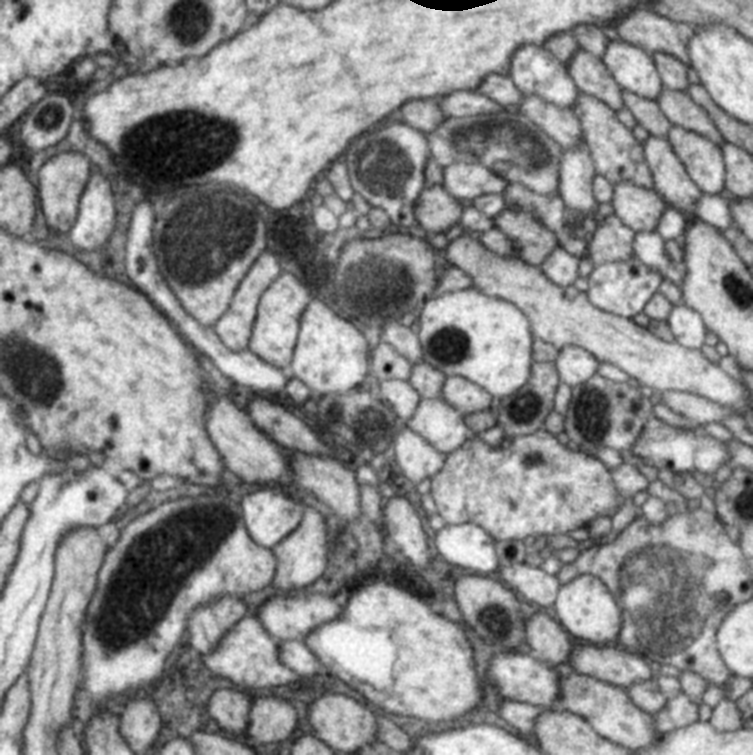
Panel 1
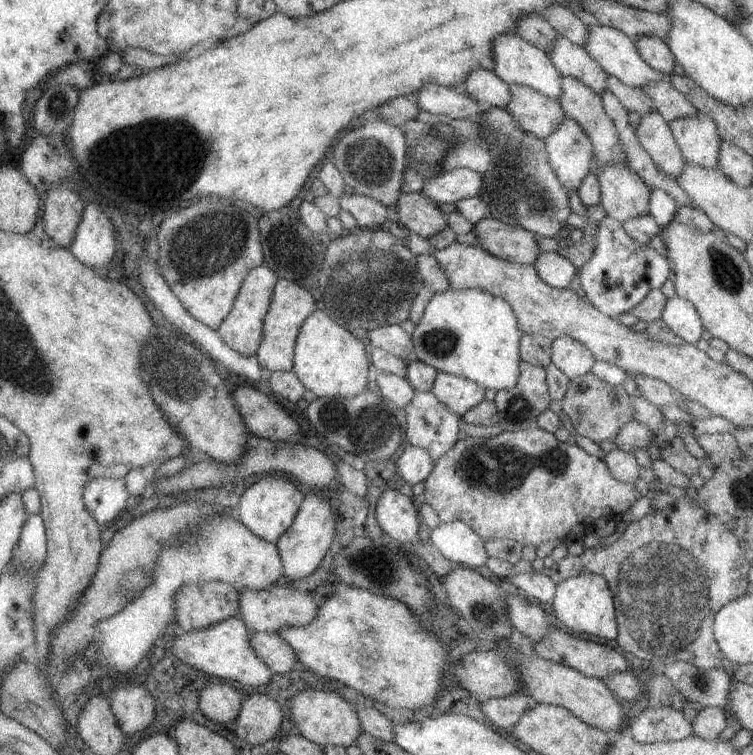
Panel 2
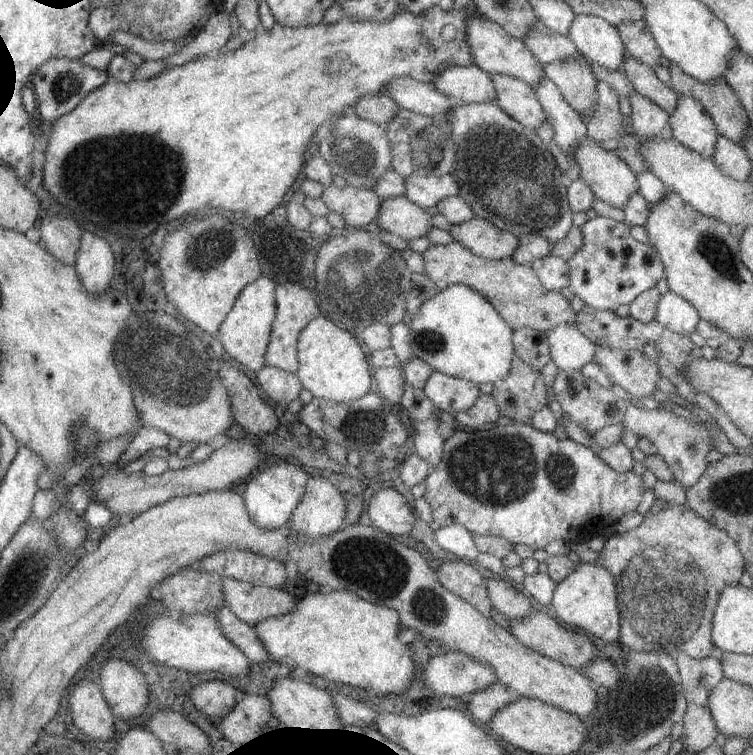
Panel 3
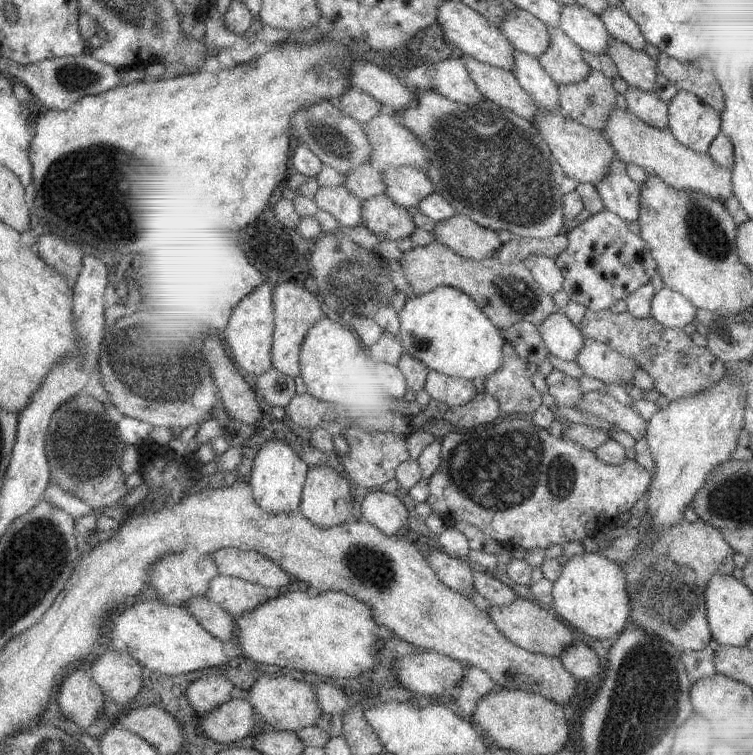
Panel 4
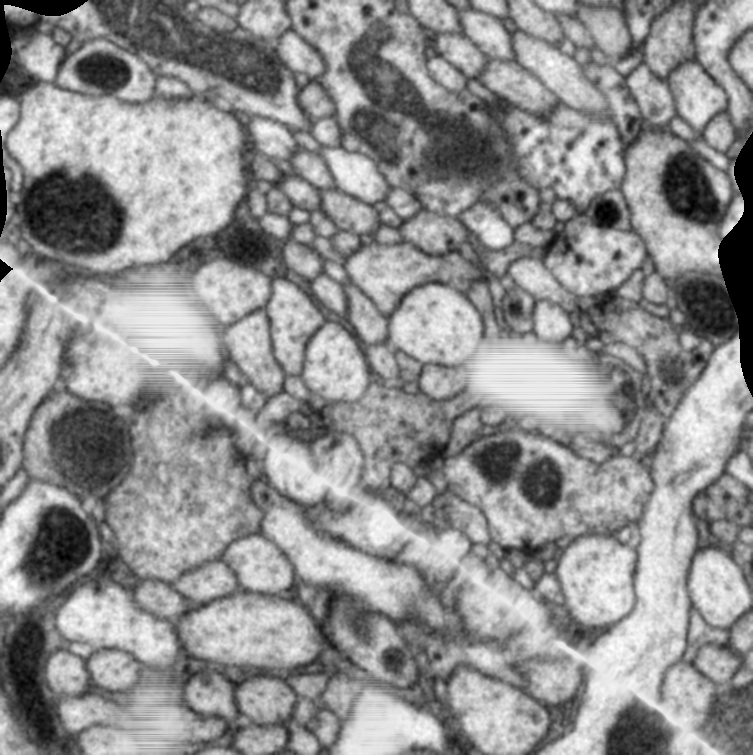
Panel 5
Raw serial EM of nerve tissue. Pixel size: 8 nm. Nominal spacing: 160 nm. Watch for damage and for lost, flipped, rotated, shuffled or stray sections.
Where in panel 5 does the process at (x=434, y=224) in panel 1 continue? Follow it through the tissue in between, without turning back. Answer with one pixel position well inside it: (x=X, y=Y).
(x=349, y=215)

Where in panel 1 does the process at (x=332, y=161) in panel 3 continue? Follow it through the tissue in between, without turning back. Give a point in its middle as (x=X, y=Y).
(x=387, y=166)

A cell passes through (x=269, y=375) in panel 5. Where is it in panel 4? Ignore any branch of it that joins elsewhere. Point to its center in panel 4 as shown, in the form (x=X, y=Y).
(x=251, y=337)

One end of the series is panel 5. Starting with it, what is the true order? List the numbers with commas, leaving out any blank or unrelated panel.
5, 4, 3, 2, 1

